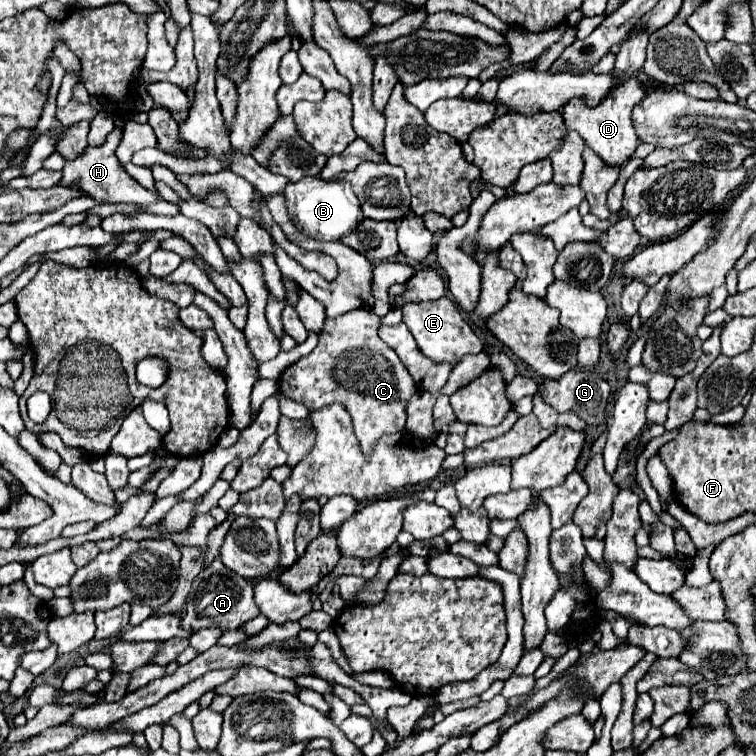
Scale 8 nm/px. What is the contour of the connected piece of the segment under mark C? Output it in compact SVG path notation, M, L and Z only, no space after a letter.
M368 308L328 318L318 346L308 356L288 366L278 380L278 388L284 396L310 410L320 410L334 402L346 406L362 454L370 454L380 436L404 430L406 404L412 394L416 394L414 380L402 366L398 354L380 340L378 326L378 316Z

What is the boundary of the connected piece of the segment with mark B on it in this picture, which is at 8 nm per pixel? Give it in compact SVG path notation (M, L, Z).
M318 176L302 178L298 182L288 182L283 195L294 226L314 240L340 240L346 234L350 234L362 220L360 200L356 198L352 186L346 180L322 180Z

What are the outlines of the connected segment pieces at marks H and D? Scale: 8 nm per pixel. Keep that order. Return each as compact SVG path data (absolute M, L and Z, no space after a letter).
M114 128L114 132L108 134L104 146L86 146L86 154L82 154L82 158L76 158L74 162L64 164L59 185L68 187L73 183L80 184L80 188L84 188L86 194L90 194L92 198L96 198L100 202L134 202L148 214L162 214L162 216L180 214L178 206L174 206L166 200L160 200L156 194L148 192L132 176L128 176L128 172L124 170L124 166L120 164L120 160L114 154L116 146L120 144L120 138L122 138L122 130Z
M640 74L628 76L596 108L588 108L582 100L574 100L564 106L562 114L564 114L564 122L566 122L568 130L576 130L584 138L586 146L592 148L608 166L622 166L626 160L632 158L634 150L640 144L634 124L632 124L632 108L646 96L646 88L638 82L638 78L640 78Z

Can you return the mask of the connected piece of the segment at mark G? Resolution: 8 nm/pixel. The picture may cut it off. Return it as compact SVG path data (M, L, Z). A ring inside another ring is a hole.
M574 368L568 374L564 374L560 380L542 378L540 394L542 394L544 402L550 404L556 412L574 412L588 426L600 426L606 420L604 408L606 408L606 402L608 402L608 396L610 396L610 384L606 380L602 380L596 372Z

